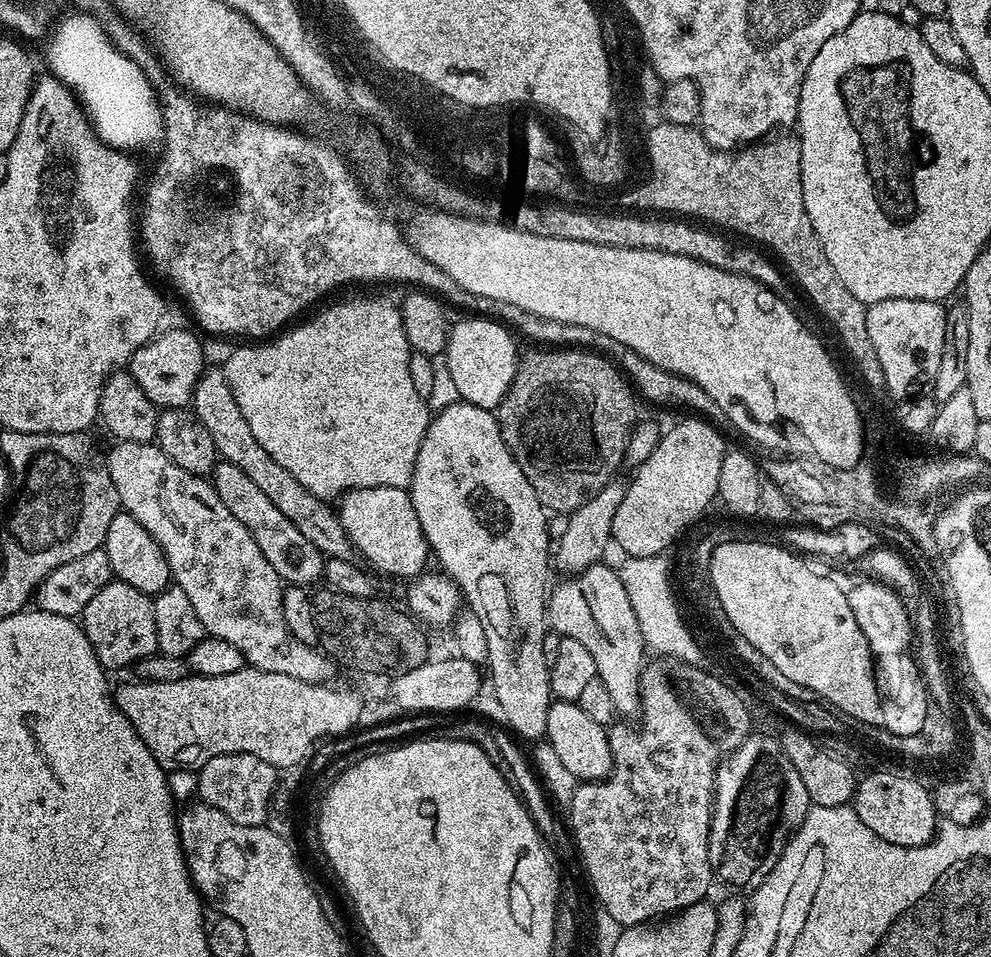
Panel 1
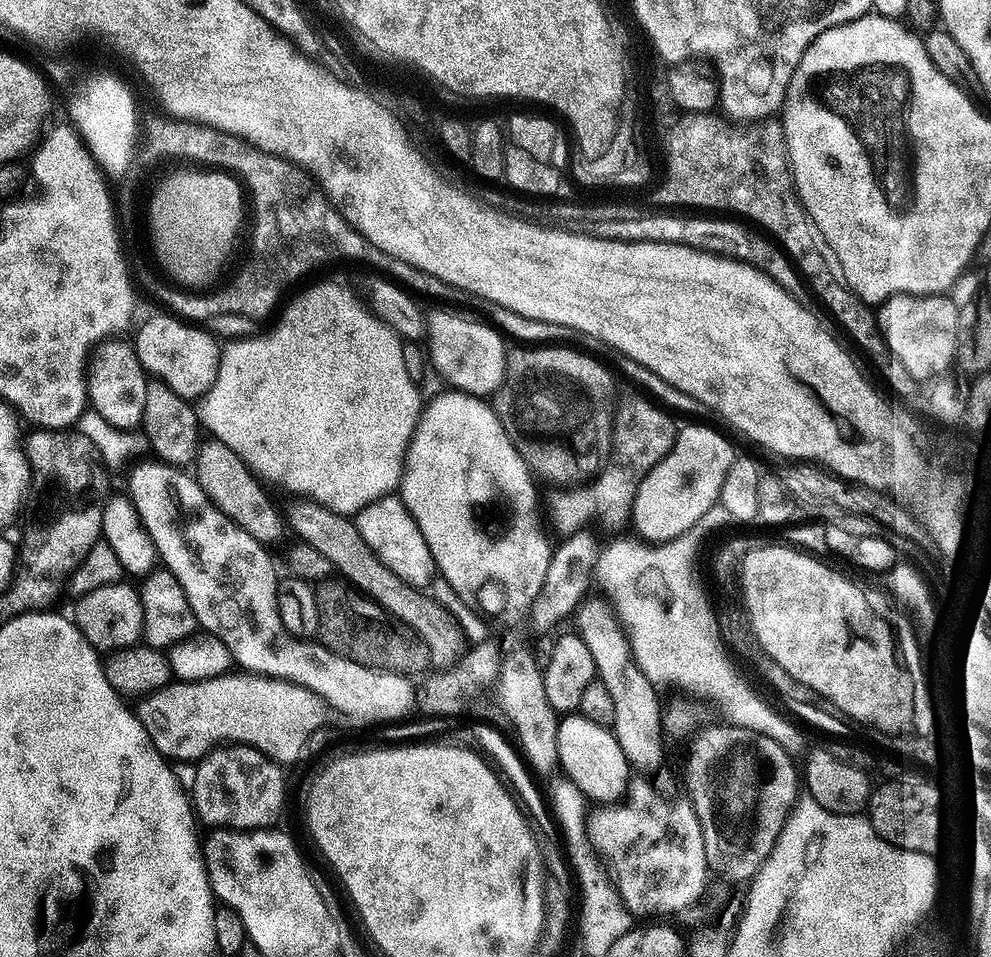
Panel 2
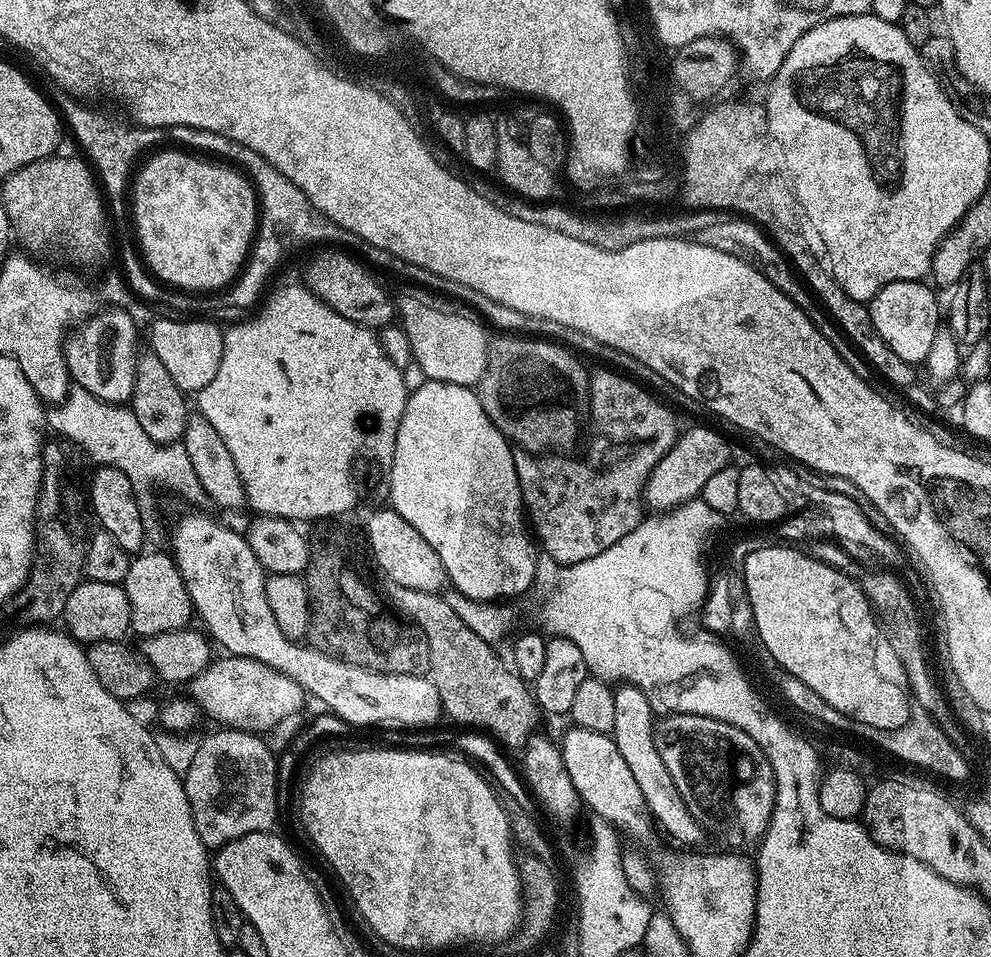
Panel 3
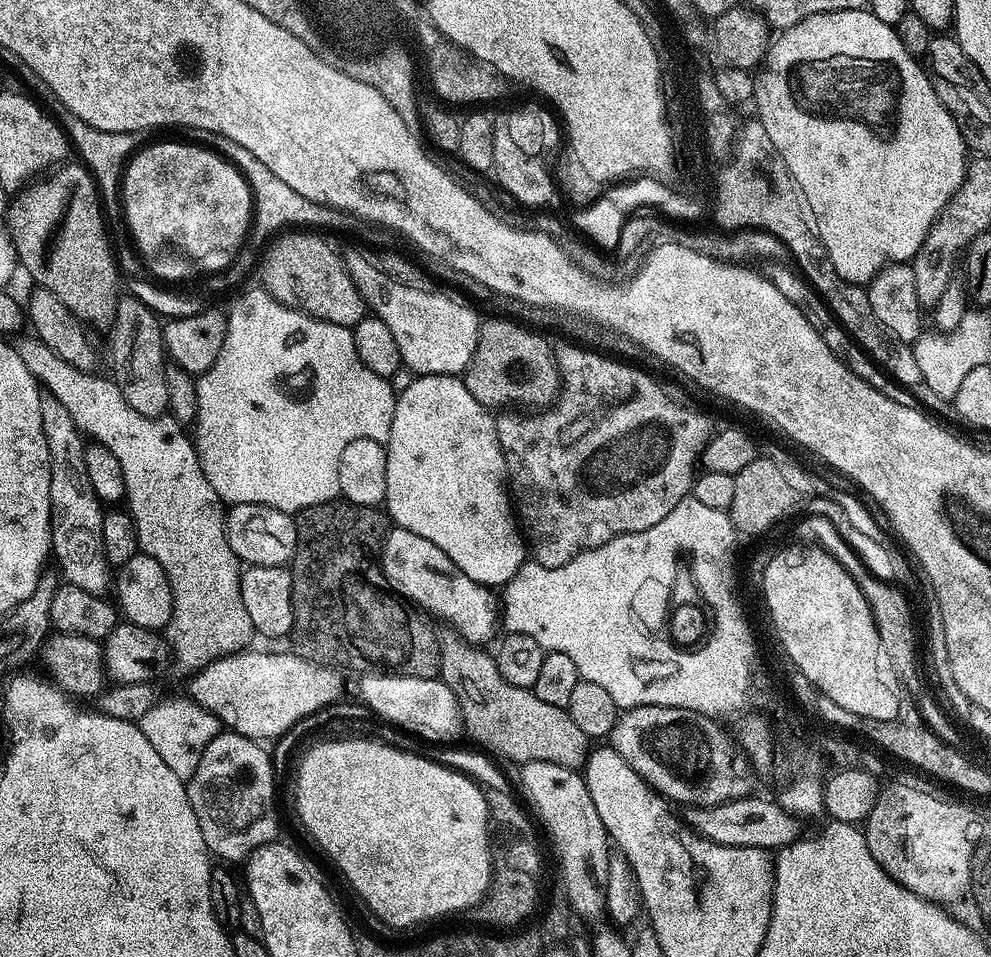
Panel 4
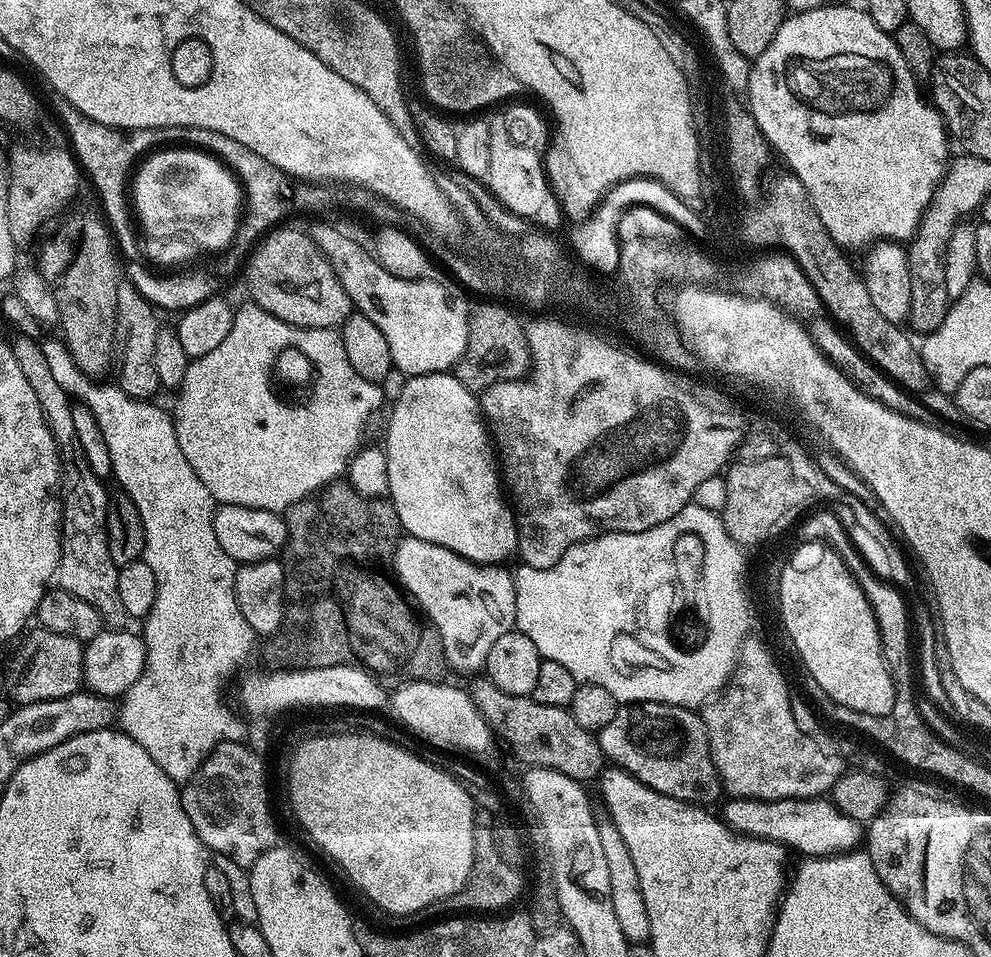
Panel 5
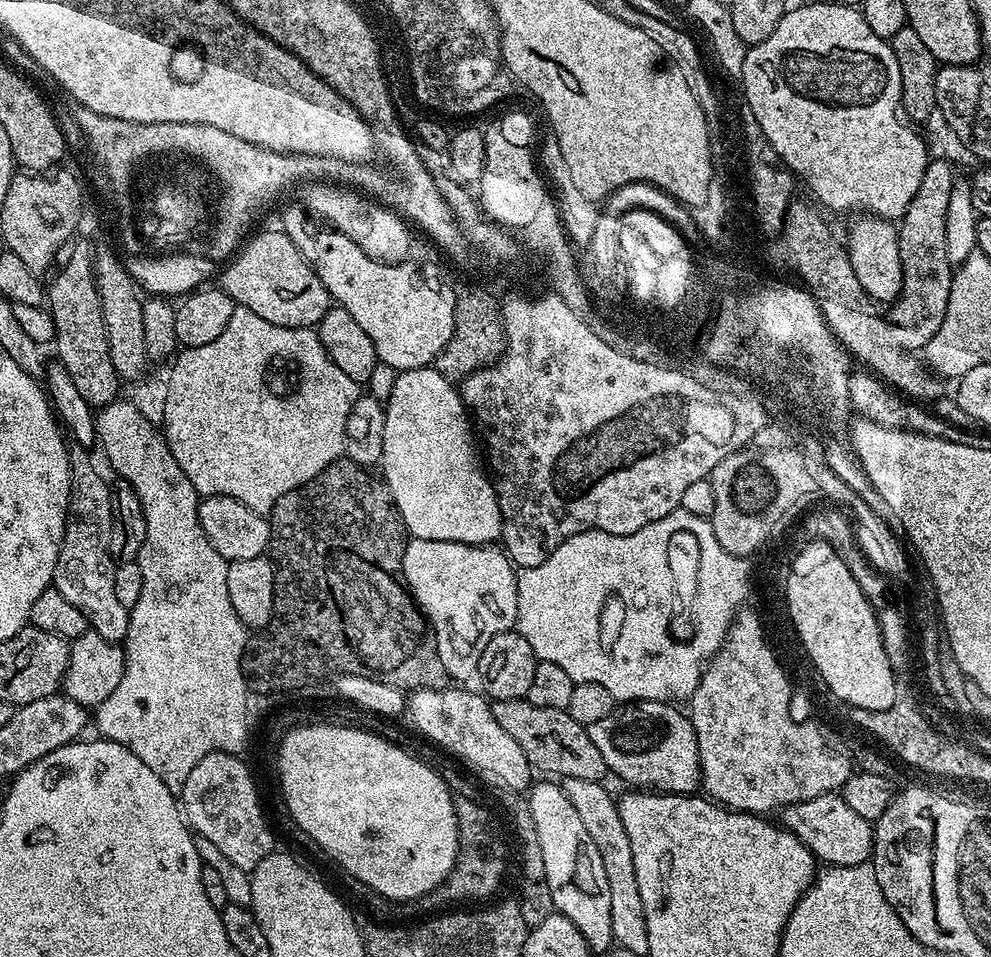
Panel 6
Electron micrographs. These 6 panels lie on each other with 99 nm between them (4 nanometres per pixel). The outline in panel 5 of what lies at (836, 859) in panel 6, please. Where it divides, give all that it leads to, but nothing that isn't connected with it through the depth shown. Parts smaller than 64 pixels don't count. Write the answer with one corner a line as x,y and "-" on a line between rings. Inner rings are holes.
725,799
722,820
737,836
753,836
784,845
785,849
801,852
804,858
834,856
857,847
862,840
861,821
850,818
838,810
831,799
806,800
746,800

